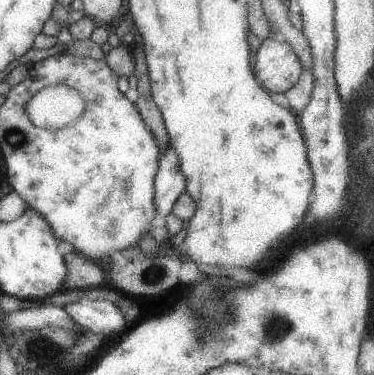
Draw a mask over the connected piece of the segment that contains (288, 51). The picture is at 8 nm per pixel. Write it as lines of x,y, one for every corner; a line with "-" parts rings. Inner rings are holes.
273,34
263,41
252,62
256,81
274,93
286,93
293,88
304,70
290,44

